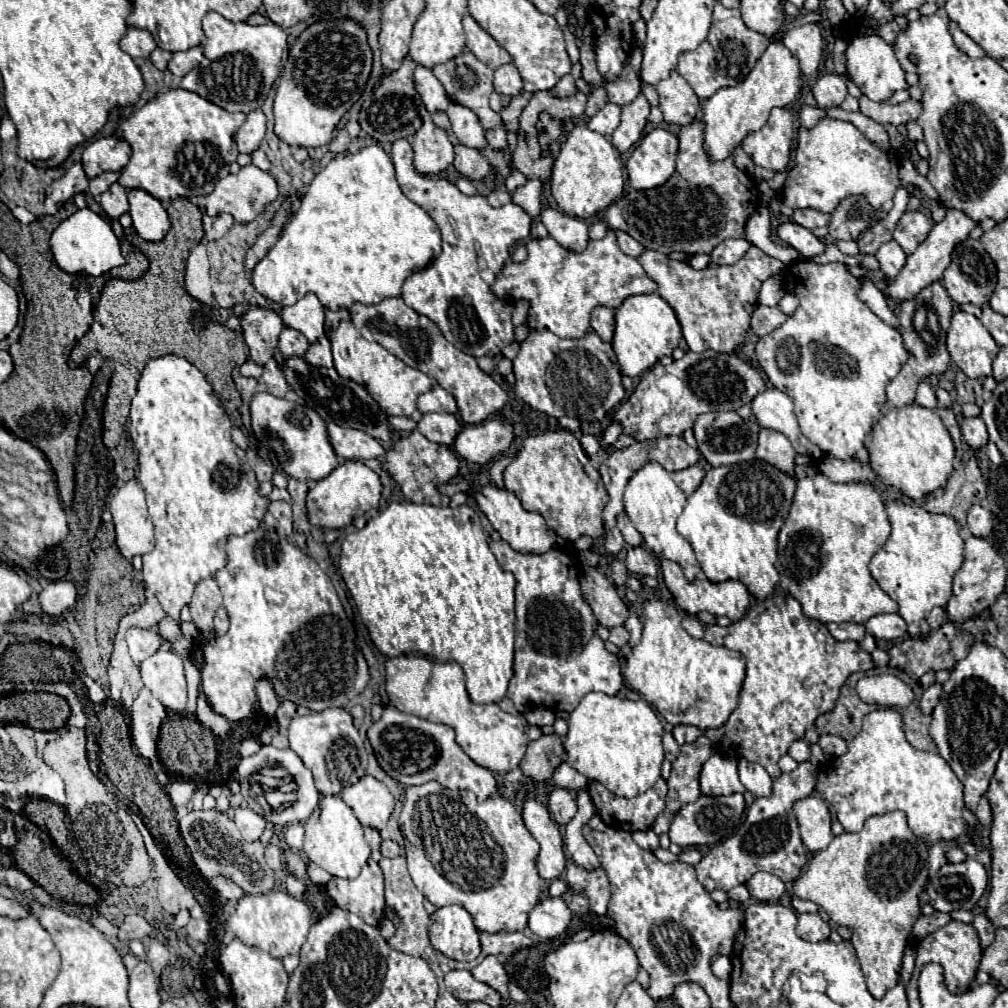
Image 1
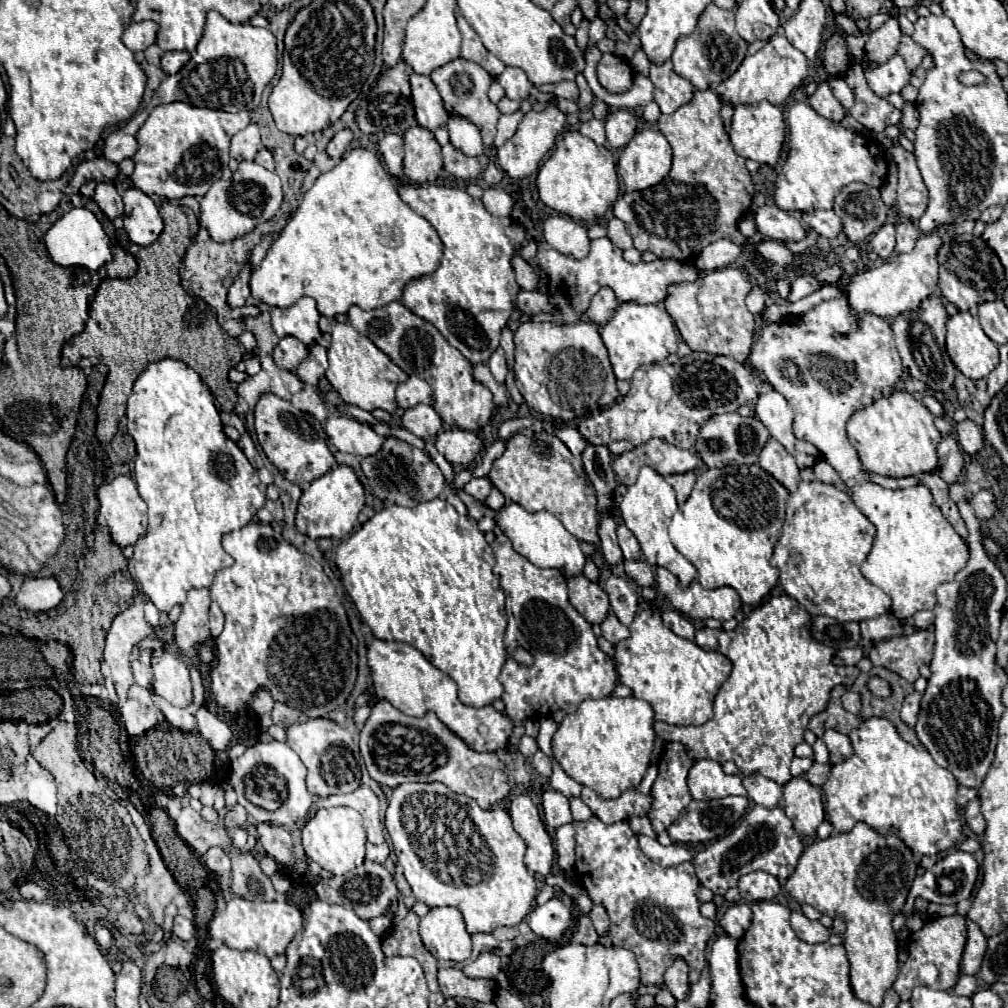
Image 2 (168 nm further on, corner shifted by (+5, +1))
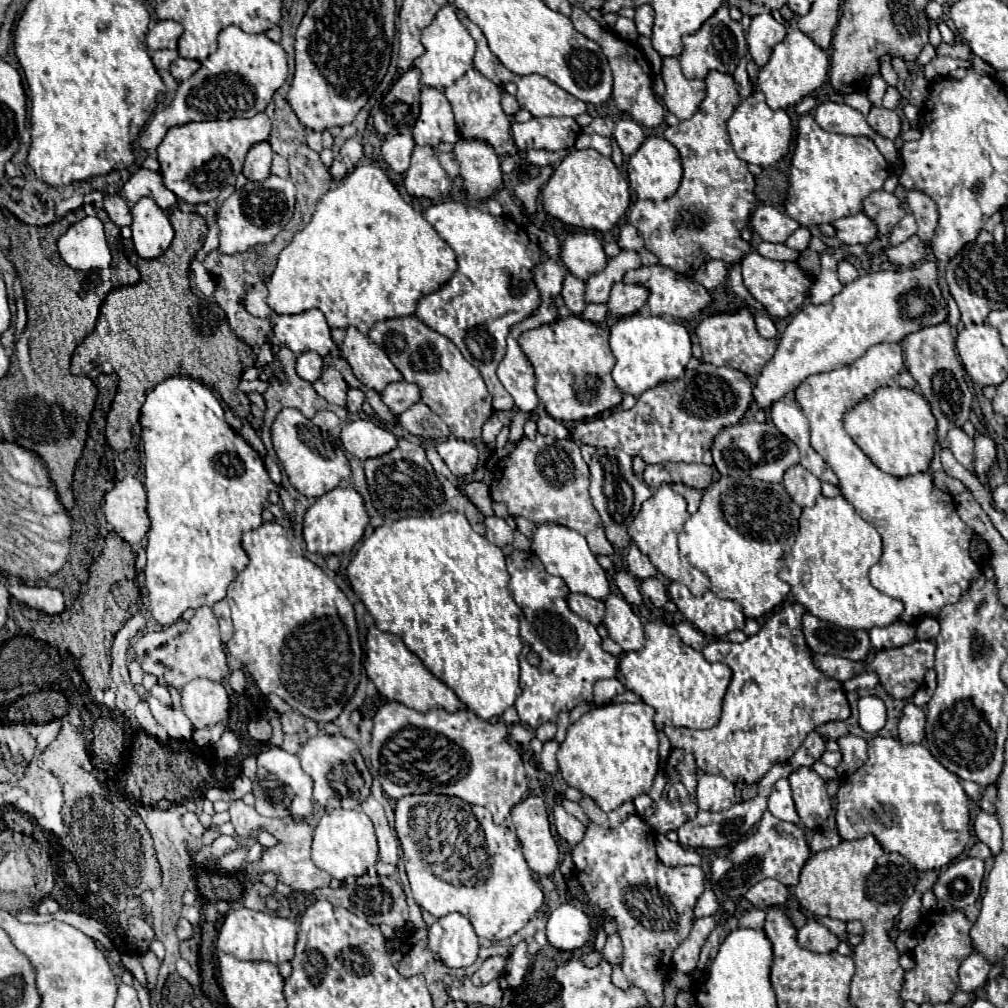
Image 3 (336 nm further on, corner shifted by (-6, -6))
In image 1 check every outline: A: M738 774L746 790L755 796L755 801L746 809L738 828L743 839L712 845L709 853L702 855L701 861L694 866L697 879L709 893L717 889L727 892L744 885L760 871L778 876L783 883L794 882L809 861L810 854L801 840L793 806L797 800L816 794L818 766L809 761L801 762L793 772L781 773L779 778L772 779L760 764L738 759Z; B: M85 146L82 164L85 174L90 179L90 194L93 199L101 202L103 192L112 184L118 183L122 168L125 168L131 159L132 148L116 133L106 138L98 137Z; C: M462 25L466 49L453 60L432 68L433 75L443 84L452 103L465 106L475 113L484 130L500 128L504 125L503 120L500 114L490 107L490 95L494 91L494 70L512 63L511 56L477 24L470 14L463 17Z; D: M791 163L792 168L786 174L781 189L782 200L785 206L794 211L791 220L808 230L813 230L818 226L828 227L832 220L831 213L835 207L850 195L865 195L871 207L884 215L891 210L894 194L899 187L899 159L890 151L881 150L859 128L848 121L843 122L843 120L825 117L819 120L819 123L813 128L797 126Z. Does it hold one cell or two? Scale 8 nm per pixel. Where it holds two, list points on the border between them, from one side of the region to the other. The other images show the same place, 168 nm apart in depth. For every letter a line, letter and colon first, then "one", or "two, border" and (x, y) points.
A: two, border (773, 779), (771, 792), (766, 796), (755, 799)
B: two, border (121, 171), (103, 171), (90, 179)
C: two, border (466, 49), (480, 59), (493, 71)
D: two, border (793, 210), (810, 207), (830, 213)

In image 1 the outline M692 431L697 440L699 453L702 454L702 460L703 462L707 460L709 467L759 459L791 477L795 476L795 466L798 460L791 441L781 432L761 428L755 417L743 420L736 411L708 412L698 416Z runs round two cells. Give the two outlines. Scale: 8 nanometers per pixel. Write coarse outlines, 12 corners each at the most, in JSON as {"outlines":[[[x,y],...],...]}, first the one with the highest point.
{"outlines":[[[736,411],[700,414],[702,460],[719,467],[756,459],[762,430]],[[762,428],[756,459],[794,477],[797,455],[781,432]]]}

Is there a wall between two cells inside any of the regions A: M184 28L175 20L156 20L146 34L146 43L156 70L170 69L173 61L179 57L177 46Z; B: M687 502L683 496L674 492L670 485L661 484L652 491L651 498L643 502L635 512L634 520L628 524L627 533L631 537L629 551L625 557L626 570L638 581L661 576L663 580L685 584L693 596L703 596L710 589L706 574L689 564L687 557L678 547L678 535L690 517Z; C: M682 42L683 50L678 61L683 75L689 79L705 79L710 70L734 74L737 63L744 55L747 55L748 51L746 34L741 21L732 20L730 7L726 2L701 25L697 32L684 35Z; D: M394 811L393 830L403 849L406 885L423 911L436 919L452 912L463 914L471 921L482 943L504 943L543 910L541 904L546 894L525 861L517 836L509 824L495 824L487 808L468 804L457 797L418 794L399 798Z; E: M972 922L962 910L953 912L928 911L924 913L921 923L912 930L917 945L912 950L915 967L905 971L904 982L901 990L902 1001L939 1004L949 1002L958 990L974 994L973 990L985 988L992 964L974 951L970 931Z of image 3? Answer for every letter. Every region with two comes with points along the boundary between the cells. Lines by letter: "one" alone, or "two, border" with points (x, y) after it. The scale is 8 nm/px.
A: two, border (176, 49), (161, 48), (149, 51)
B: two, border (633, 542), (651, 562), (659, 575)
C: one
D: one
E: two, border (973, 950), (958, 966), (958, 989)

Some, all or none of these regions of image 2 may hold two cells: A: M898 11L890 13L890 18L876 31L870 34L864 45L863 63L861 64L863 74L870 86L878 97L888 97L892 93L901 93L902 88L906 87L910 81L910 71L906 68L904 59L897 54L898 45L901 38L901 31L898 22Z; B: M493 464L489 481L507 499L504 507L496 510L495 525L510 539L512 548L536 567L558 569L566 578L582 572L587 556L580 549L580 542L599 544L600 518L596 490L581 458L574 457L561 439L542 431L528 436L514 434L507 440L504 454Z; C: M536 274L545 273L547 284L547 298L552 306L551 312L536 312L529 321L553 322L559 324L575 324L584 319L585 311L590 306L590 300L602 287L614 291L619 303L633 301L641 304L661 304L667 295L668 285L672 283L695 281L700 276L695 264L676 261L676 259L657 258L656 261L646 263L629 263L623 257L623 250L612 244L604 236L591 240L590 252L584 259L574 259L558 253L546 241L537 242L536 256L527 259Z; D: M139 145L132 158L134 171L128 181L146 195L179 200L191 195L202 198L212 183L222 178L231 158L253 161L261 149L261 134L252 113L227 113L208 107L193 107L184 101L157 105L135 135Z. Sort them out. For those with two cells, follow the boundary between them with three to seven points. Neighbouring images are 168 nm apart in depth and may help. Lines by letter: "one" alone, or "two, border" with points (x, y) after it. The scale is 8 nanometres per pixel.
A: two, border (896, 54), (892, 54), (880, 63), (875, 63), (871, 59), (864, 59)
B: two, border (507, 500), (517, 502), (530, 512), (543, 509), (548, 510), (579, 542)
C: one
D: two, border (252, 119), (245, 127), (238, 130), (231, 137), (228, 147), (230, 158)

